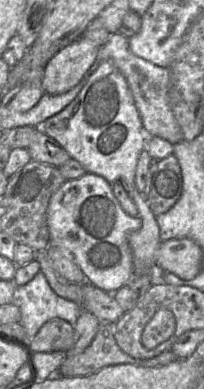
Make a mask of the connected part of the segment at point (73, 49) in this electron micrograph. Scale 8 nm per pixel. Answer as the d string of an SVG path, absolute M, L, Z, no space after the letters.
M80 37L59 50L47 63L41 86L45 93L58 95L76 86L97 59L100 47Z

